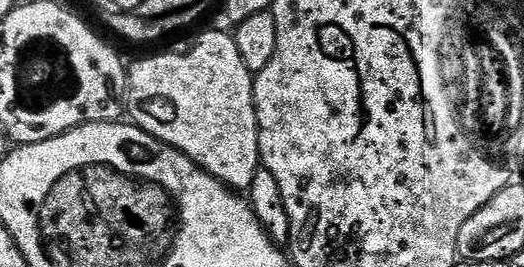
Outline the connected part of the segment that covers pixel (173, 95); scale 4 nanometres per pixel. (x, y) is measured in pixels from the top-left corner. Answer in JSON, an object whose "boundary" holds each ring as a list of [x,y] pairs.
{"boundary":[[[211,30],[199,38],[199,43],[188,54],[155,54],[152,58],[143,58],[140,62],[130,63],[127,72],[127,96],[125,110],[130,121],[149,132],[157,140],[169,144],[174,150],[179,150],[189,160],[193,160],[205,172],[209,173],[224,185],[230,186],[236,192],[250,191],[253,184],[253,176],[261,169],[259,161],[259,125],[257,124],[257,112],[255,111],[255,83],[249,68],[245,68],[245,60],[241,60],[241,52],[237,52],[237,44],[230,33],[222,34],[219,30]]]}

